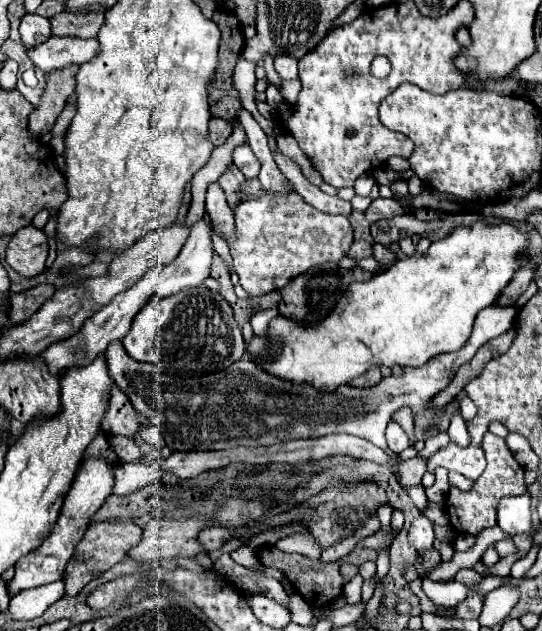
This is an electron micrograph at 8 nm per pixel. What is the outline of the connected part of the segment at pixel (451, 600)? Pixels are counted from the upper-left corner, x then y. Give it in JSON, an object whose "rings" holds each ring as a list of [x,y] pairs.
{"rings":[[[422,578],[422,590],[424,594],[436,602],[436,604],[442,604],[442,606],[456,606],[464,596],[470,594],[468,586],[462,584],[462,582],[448,582],[448,584],[438,584],[438,582],[432,582],[428,578]]]}

